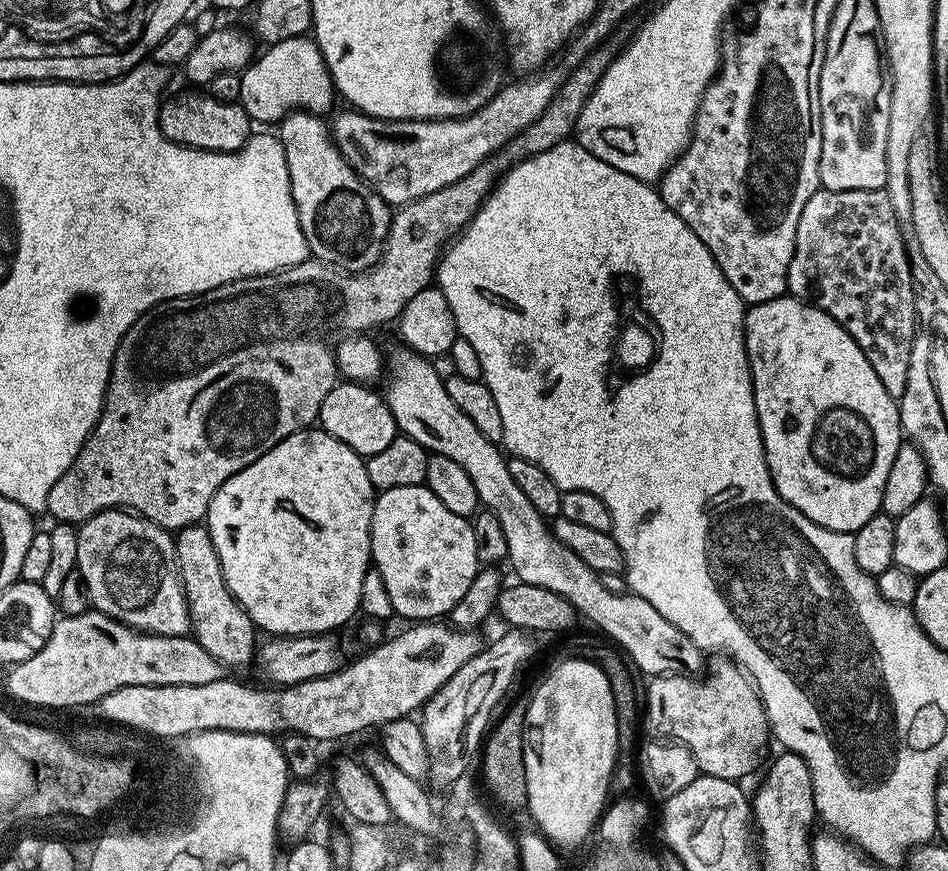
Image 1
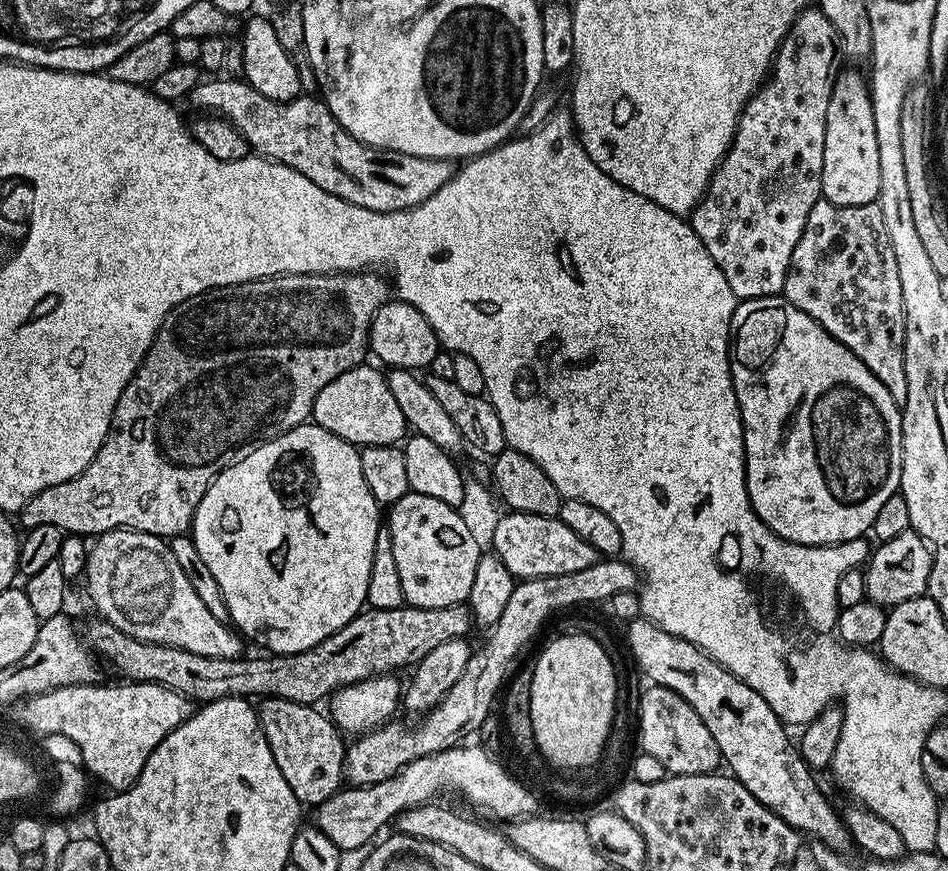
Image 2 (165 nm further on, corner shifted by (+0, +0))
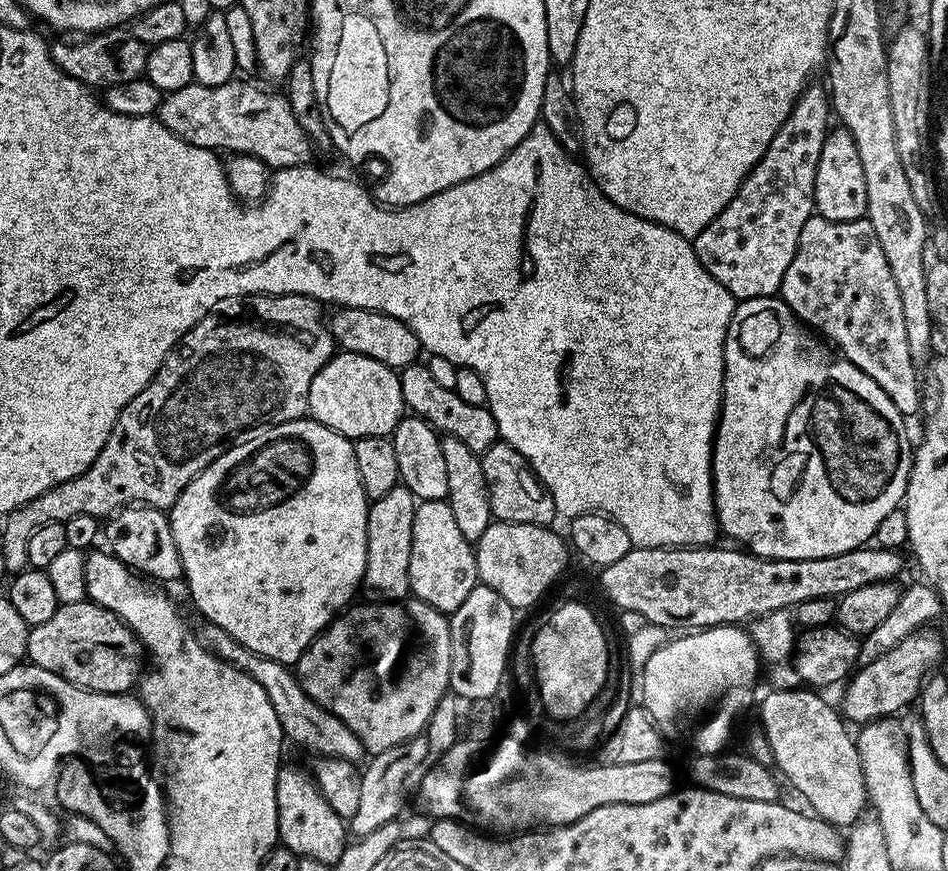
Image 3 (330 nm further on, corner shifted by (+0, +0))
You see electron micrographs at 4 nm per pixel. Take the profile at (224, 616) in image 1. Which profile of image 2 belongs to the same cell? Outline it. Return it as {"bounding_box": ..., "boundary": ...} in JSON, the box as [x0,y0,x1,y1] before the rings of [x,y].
{"bounding_box":[258,696,346,806],"boundary":[[[265,696],[258,704],[262,734],[266,734],[266,742],[270,742],[270,754],[274,754],[274,762],[278,762],[282,778],[286,778],[286,786],[294,790],[294,798],[298,798],[302,806],[326,802],[340,791],[346,780],[346,740],[320,710],[311,704],[283,700],[280,696]]]}

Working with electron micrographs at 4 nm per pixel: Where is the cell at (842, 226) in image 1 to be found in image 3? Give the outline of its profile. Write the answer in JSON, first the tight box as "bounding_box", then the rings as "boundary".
{"bounding_box":[779,214,914,417],"boundary":[[[813,214],[806,226],[802,226],[798,247],[790,266],[786,266],[779,295],[801,321],[807,322],[825,341],[835,345],[844,359],[874,378],[874,382],[878,382],[878,386],[886,390],[886,398],[890,398],[890,402],[898,406],[904,417],[911,417],[914,361],[910,354],[910,342],[906,338],[902,294],[898,294],[898,282],[894,282],[894,274],[890,274],[890,262],[886,262],[886,254],[882,254],[882,242],[878,242],[878,234],[874,234],[874,226],[867,218],[830,222]]]}

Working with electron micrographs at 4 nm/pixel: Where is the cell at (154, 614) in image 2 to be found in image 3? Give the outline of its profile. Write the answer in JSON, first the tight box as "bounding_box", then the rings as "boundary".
{"bounding_box":[202,626,365,762],"boundary":[[[208,626],[205,629],[205,632],[202,632],[205,645],[228,664],[250,674],[250,678],[254,678],[254,682],[258,682],[258,686],[262,686],[262,690],[266,690],[266,698],[270,698],[270,706],[274,706],[274,714],[278,714],[278,722],[282,726],[285,737],[291,743],[293,740],[294,743],[301,744],[306,751],[316,752],[312,754],[320,758],[333,756],[353,762],[365,759],[364,744],[360,741],[363,740],[361,733],[350,730],[350,726],[346,726],[346,722],[342,722],[342,718],[338,718],[333,712],[322,707],[314,698],[310,698],[300,685],[300,679],[297,678],[295,671],[289,665],[254,654],[246,646],[242,646],[237,640],[230,638],[230,634],[226,634],[220,628]]]}

